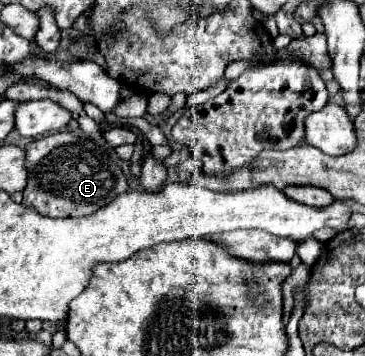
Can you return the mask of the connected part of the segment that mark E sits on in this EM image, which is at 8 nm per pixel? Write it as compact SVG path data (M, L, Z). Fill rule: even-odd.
M69 130L33 140L25 148L25 166L29 180L23 190L23 206L49 218L89 216L129 188L125 174L111 162L103 148L89 138L75 136Z

